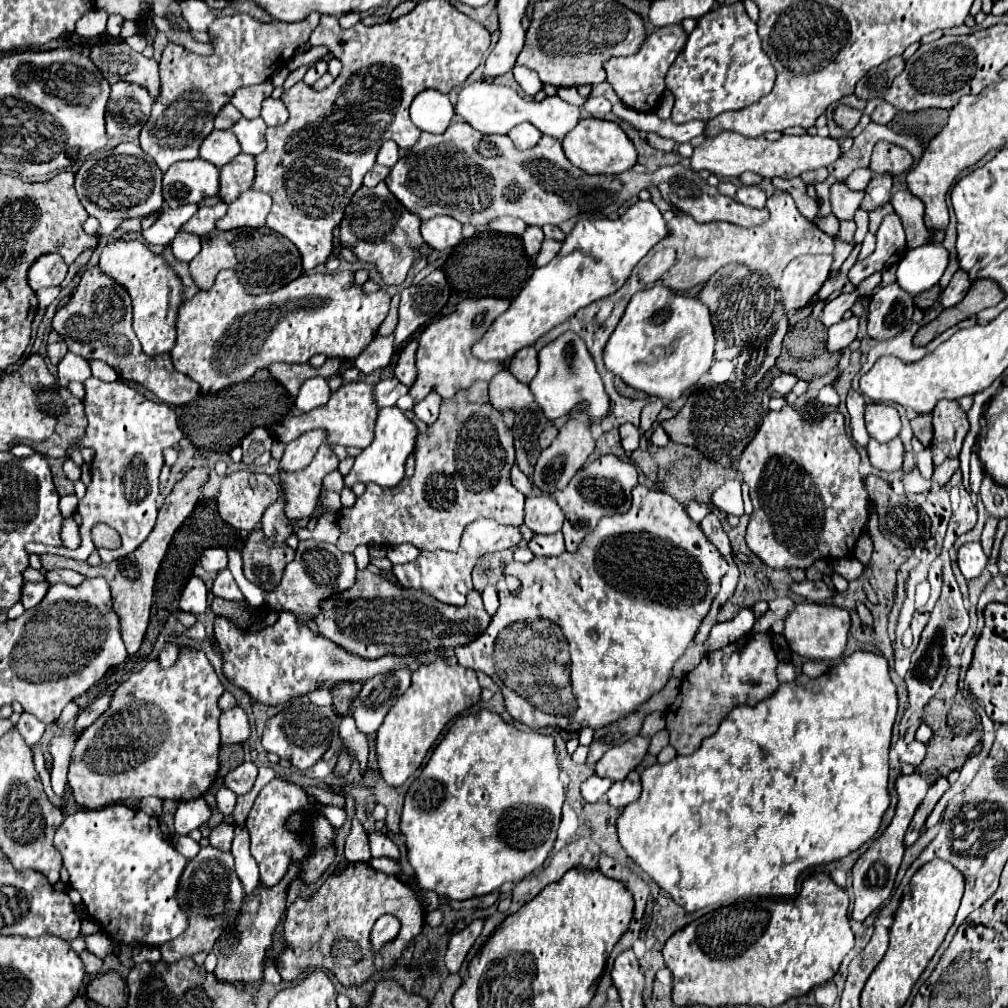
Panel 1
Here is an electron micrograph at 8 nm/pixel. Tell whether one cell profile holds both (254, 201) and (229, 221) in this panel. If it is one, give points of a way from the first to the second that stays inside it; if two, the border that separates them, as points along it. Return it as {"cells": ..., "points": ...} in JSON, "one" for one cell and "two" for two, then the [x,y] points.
{"cells":"one","points":[[245,216]]}

